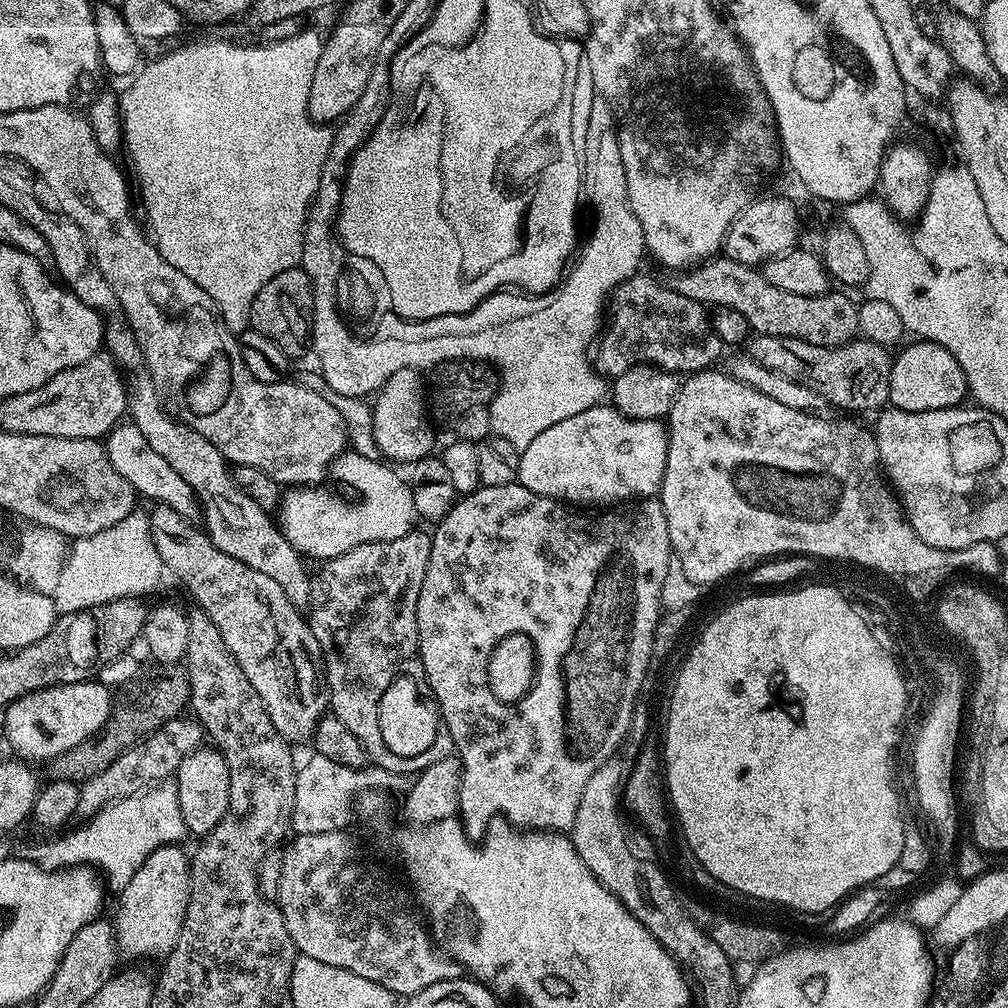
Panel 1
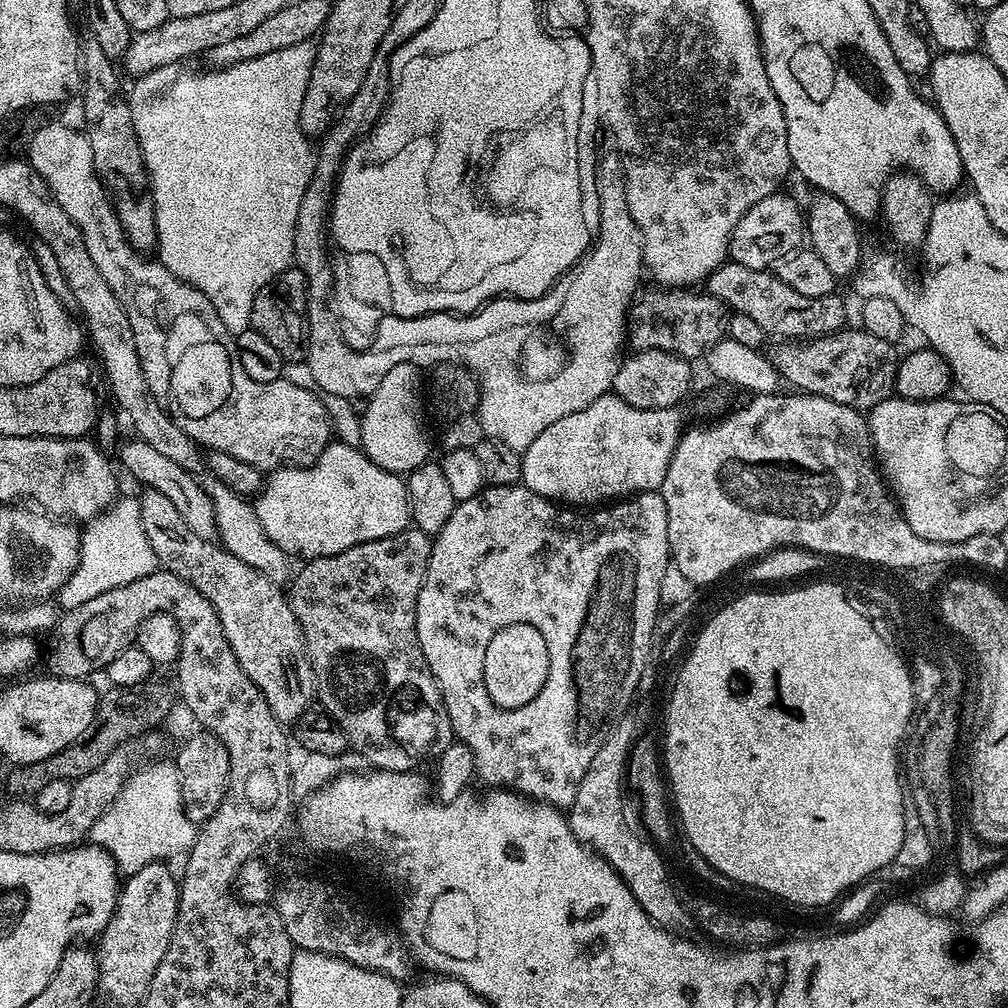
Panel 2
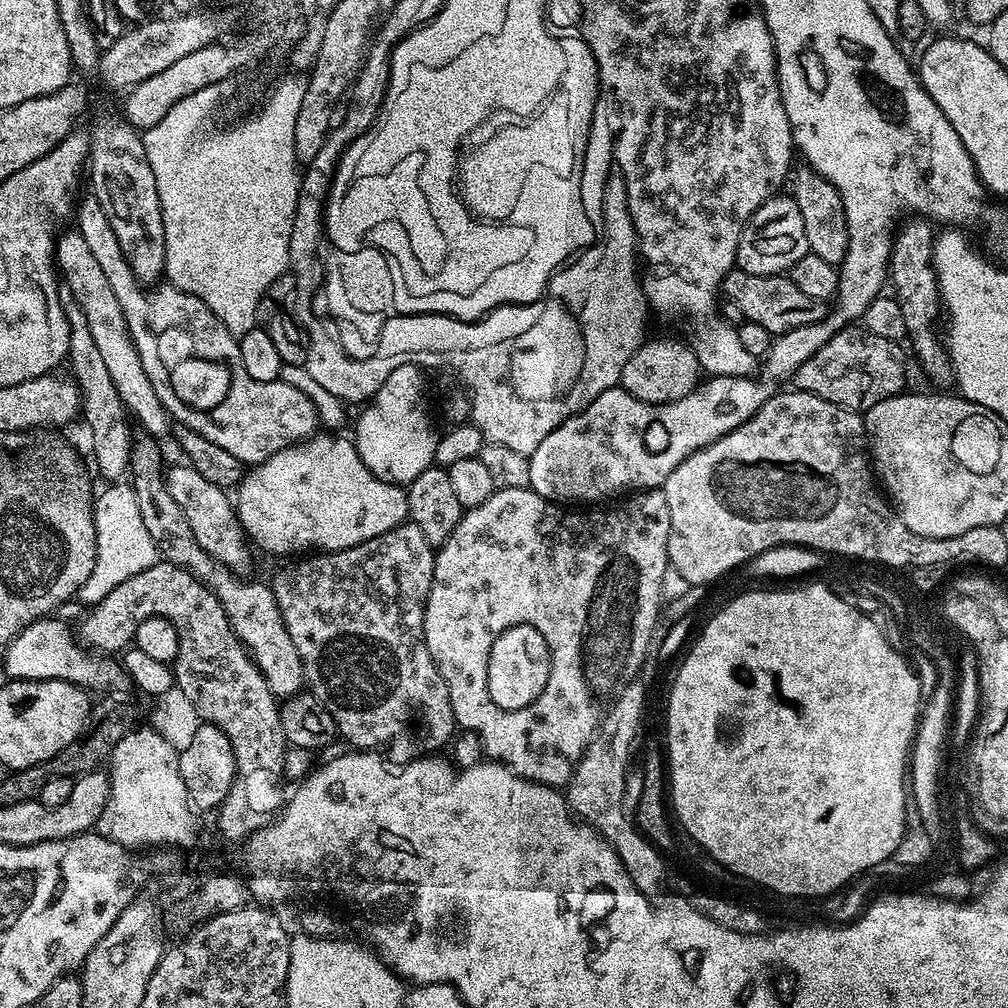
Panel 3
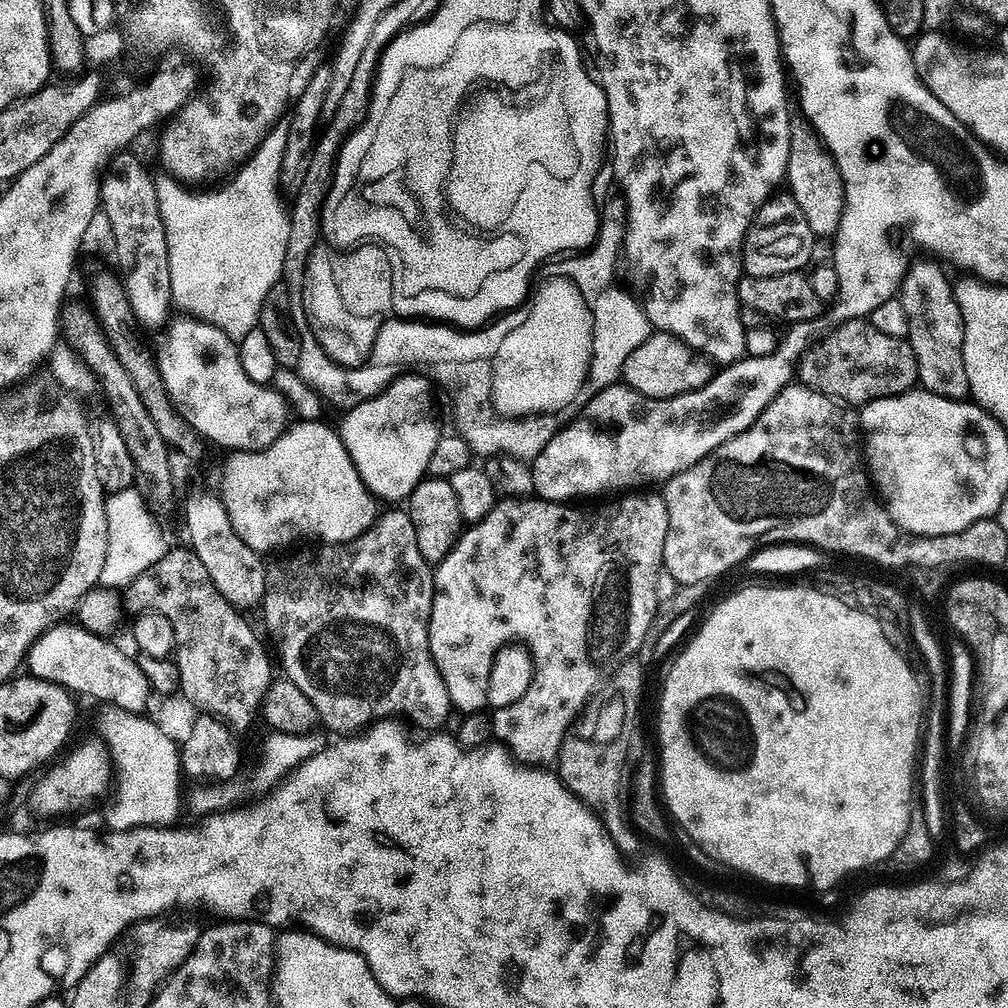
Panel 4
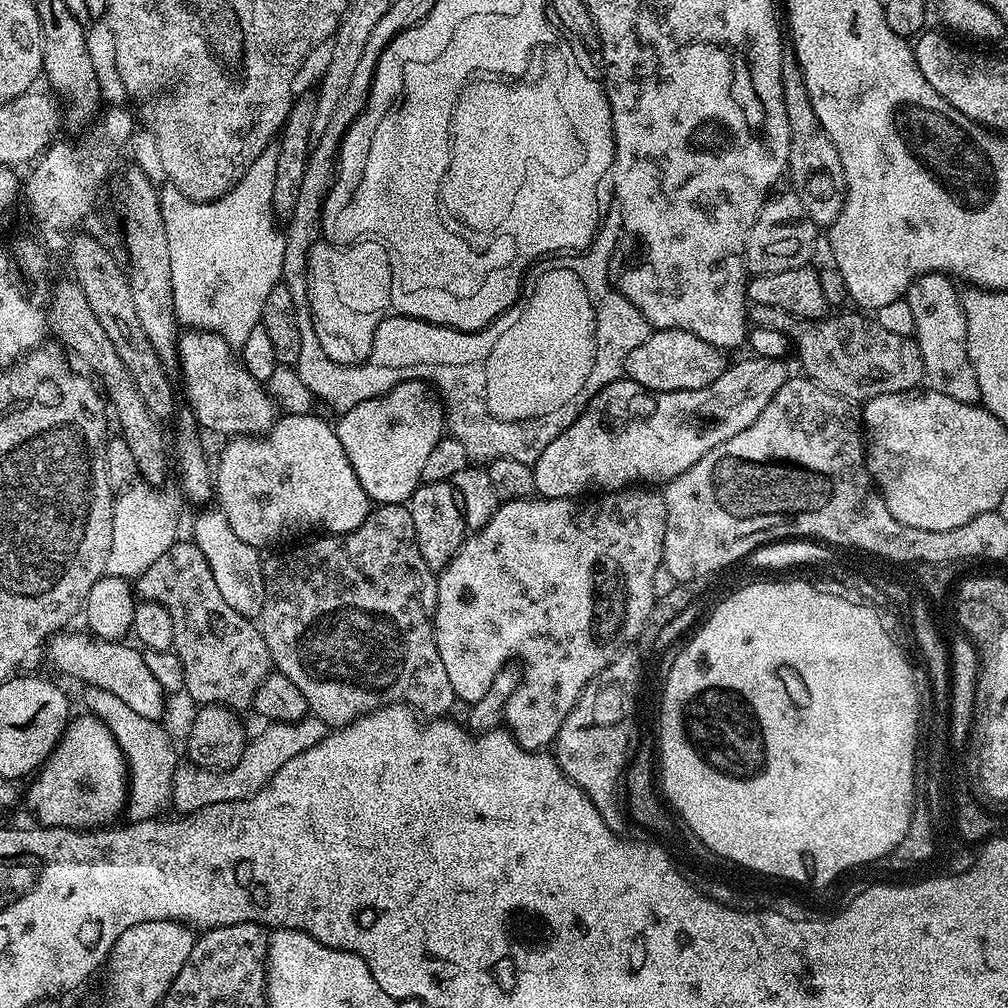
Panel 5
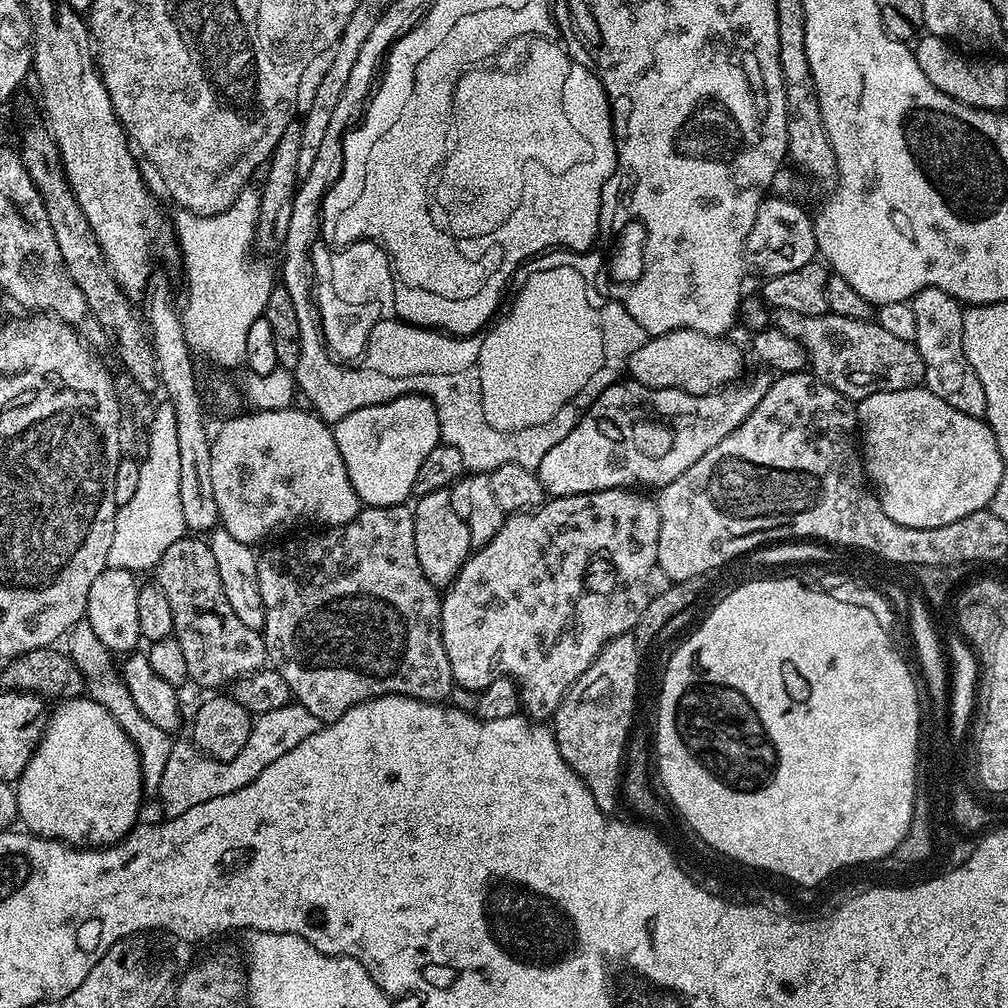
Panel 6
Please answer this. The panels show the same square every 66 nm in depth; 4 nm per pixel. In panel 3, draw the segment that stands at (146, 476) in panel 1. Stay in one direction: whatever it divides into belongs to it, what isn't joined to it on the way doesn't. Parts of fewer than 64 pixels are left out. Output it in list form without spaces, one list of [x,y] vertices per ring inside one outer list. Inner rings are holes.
[[[187,462],[176,464],[173,468],[171,465],[167,469],[164,482],[168,493],[182,509],[182,514],[186,514],[186,522],[190,522],[194,538],[198,538],[198,546],[202,546],[202,550],[206,550],[218,562],[225,564],[231,572],[244,574],[252,556],[248,553],[249,545],[242,537],[240,522],[236,518],[236,509],[229,493],[214,486],[214,482],[206,482],[206,478],[202,478],[202,474],[198,474],[198,470],[194,470]]]

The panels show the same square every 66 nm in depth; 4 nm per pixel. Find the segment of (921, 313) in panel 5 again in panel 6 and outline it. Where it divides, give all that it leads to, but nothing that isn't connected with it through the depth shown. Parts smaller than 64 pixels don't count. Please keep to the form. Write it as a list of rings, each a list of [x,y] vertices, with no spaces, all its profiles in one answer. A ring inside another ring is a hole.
[[[926,288],[913,296],[911,301],[914,318],[918,321],[918,334],[914,341],[918,354],[922,354],[924,363],[924,384],[942,402],[962,410],[962,414],[983,417],[986,410],[986,390],[974,374],[974,366],[966,358],[962,346],[962,322],[964,313],[960,301],[954,299],[946,290]]]

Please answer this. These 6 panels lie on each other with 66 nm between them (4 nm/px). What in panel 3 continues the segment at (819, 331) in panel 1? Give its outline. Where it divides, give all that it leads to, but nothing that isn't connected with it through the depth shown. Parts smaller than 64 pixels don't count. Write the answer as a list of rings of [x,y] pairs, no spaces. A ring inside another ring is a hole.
[[[733,268],[726,274],[722,285],[723,295],[730,302],[738,304],[744,320],[758,322],[758,326],[766,326],[773,334],[789,332],[798,326],[810,326],[827,316],[830,308],[818,298],[810,298],[804,291],[798,290],[787,275],[763,276],[762,274],[746,274],[740,268]]]

